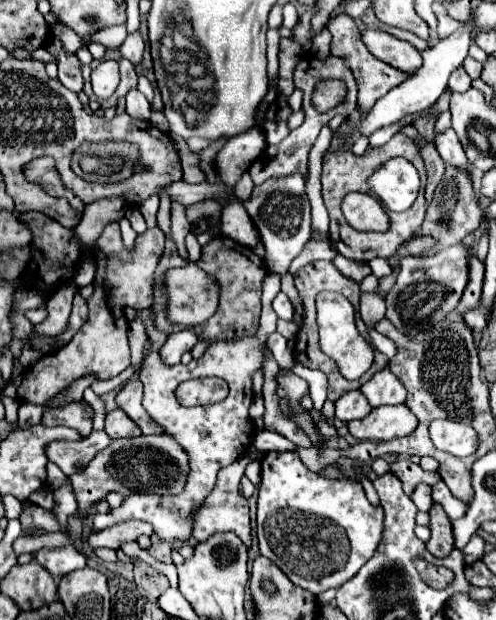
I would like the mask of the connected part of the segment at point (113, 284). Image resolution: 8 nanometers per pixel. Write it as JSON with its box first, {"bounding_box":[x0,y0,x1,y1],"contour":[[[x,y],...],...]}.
{"bounding_box":[17,221,165,403],"contour":[[[111,221],[105,225],[103,233],[97,237],[93,245],[93,261],[95,261],[95,281],[93,295],[87,299],[89,317],[87,323],[73,335],[73,339],[61,347],[59,351],[41,357],[33,367],[27,369],[23,383],[19,385],[17,399],[19,403],[45,403],[55,397],[59,391],[69,387],[73,379],[79,379],[87,373],[97,373],[99,379],[109,379],[119,375],[125,367],[129,367],[129,343],[127,329],[129,323],[125,319],[125,307],[147,309],[151,305],[153,295],[153,271],[163,253],[165,233],[159,227],[147,229],[143,235],[135,239],[135,247],[127,249],[119,223]]]}

